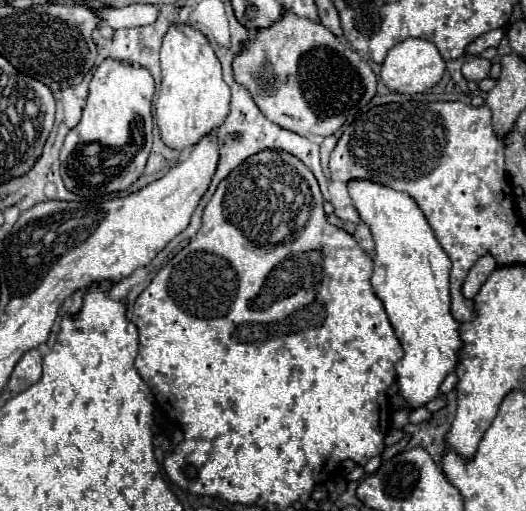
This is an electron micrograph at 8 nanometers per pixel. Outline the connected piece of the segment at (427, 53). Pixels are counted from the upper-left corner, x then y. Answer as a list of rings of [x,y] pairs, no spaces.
[[[410,37],[410,39],[400,41],[398,45],[394,45],[388,51],[388,55],[382,63],[382,69],[380,69],[380,79],[390,91],[396,91],[396,93],[408,93],[408,95],[410,93],[424,93],[442,79],[444,69],[446,69],[446,63],[434,43]]]

